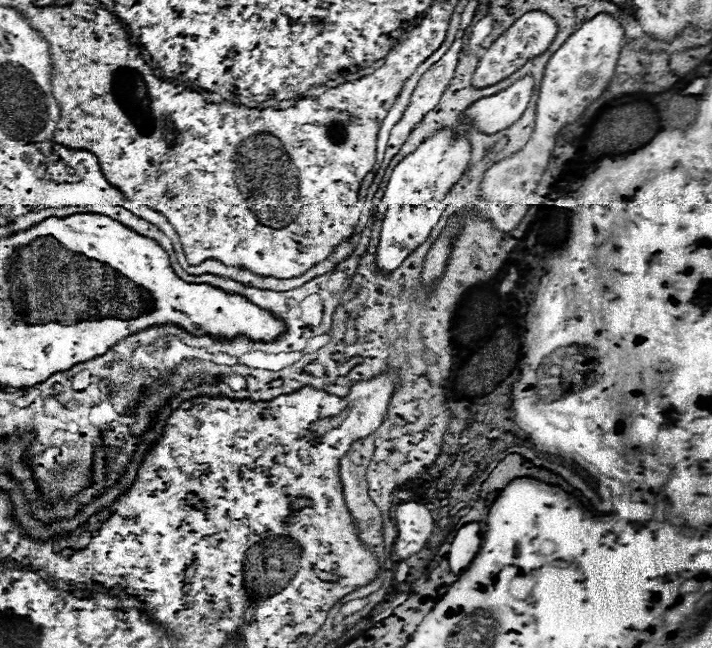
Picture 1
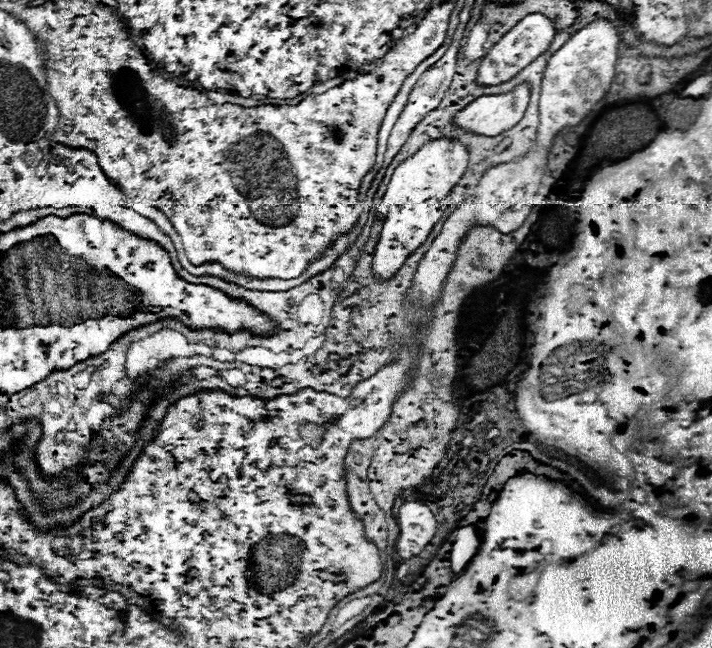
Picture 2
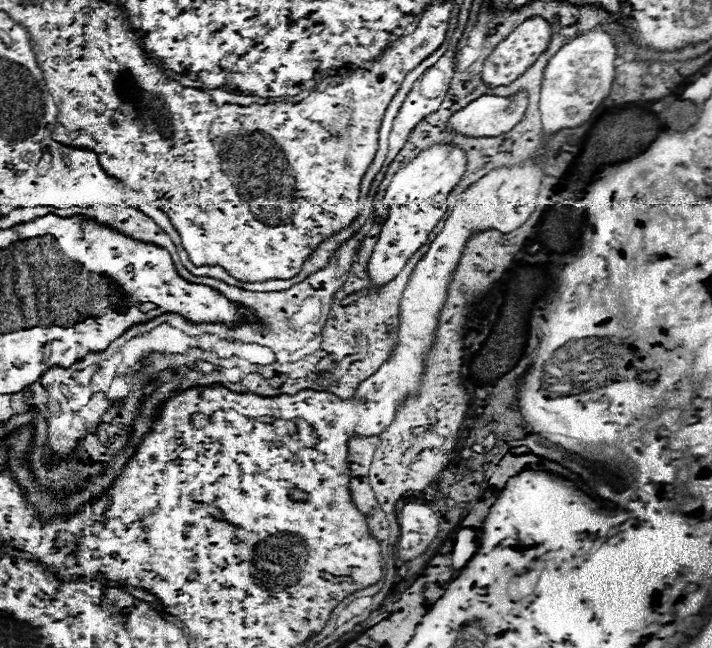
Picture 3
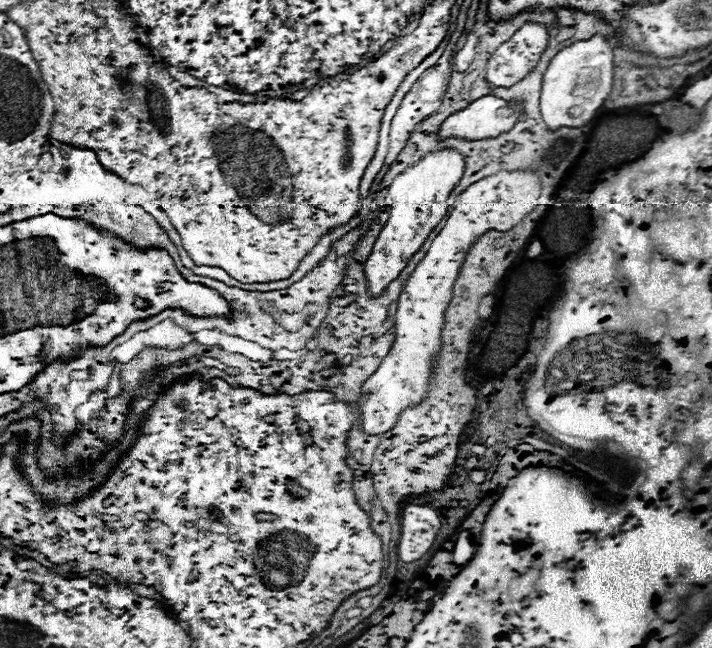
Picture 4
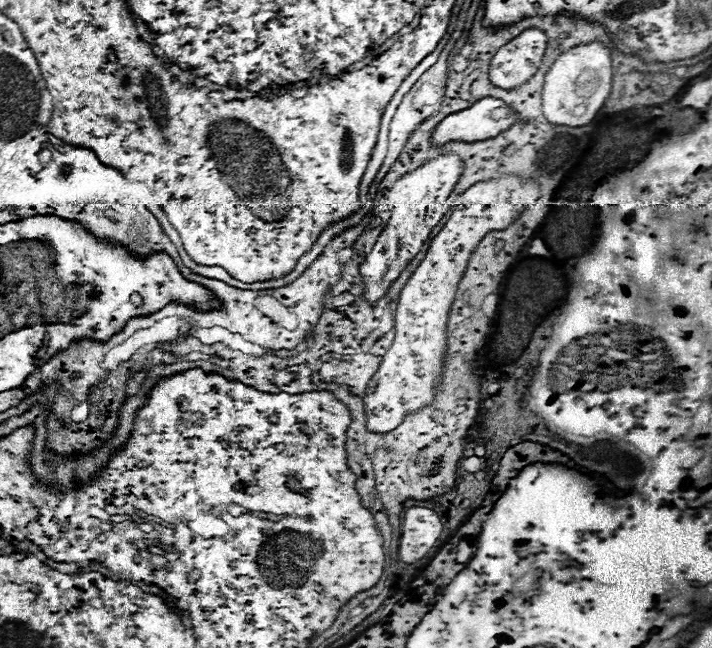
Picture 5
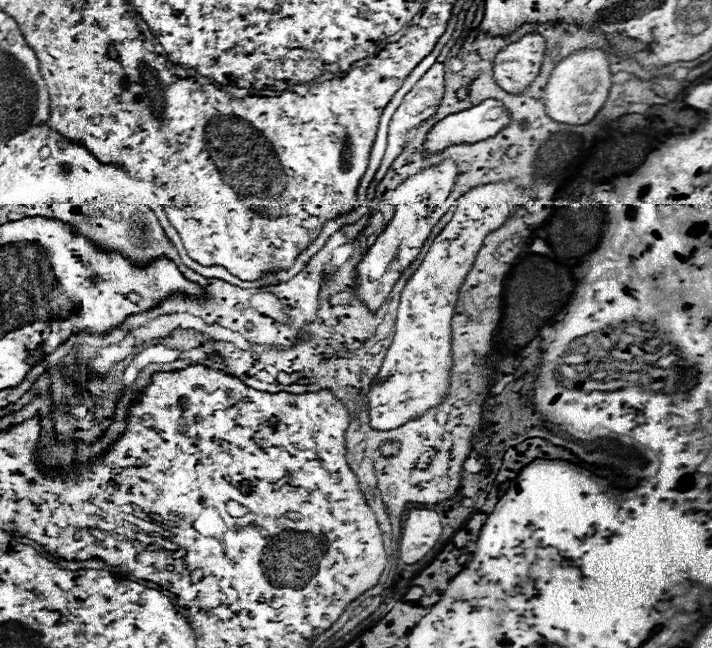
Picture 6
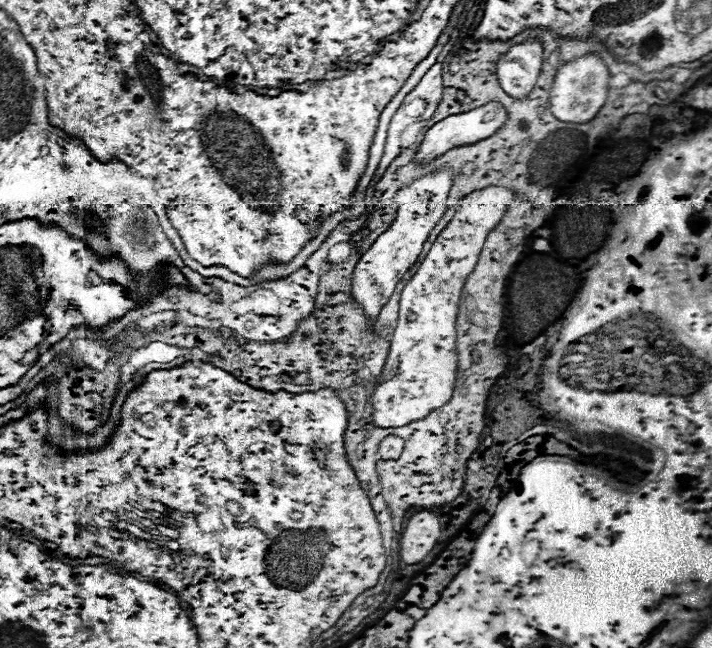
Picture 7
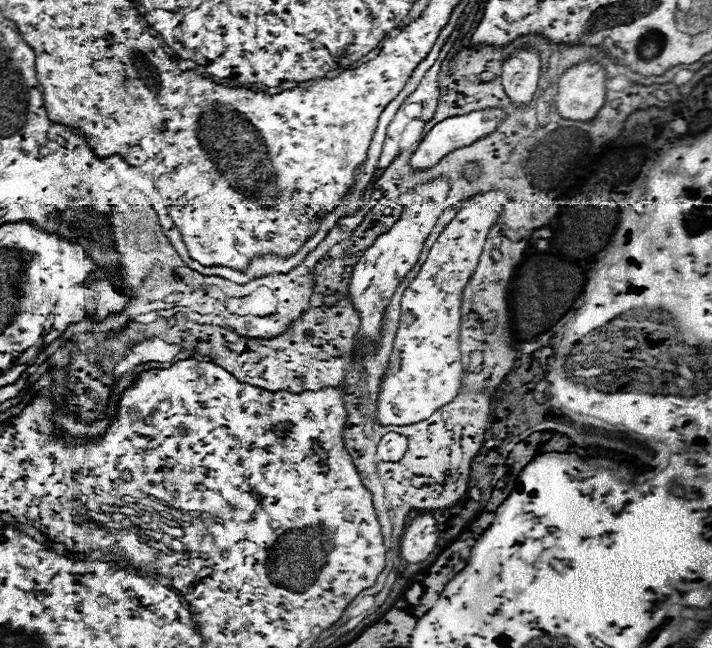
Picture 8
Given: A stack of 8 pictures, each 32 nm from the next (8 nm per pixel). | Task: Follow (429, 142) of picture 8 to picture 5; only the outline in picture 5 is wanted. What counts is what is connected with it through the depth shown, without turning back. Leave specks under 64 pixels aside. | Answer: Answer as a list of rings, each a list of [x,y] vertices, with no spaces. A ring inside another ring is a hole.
[[[482,98],[466,110],[446,116],[432,132],[430,142],[444,146],[450,140],[478,142],[494,138],[502,130],[508,130],[514,122],[514,112],[498,98]]]

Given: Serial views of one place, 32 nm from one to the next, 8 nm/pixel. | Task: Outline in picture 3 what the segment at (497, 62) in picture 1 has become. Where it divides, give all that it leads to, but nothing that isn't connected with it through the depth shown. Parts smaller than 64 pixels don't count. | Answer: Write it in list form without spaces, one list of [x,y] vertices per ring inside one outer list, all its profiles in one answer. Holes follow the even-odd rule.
[[[530,18],[526,20],[524,24],[520,24],[504,42],[500,42],[494,52],[486,58],[484,62],[484,68],[482,68],[482,80],[486,84],[492,84],[492,86],[506,86],[510,82],[514,82],[516,78],[520,78],[536,60],[538,56],[548,48],[550,44],[550,38],[552,38],[552,32],[550,32],[550,26],[548,22],[540,20],[540,18]]]

